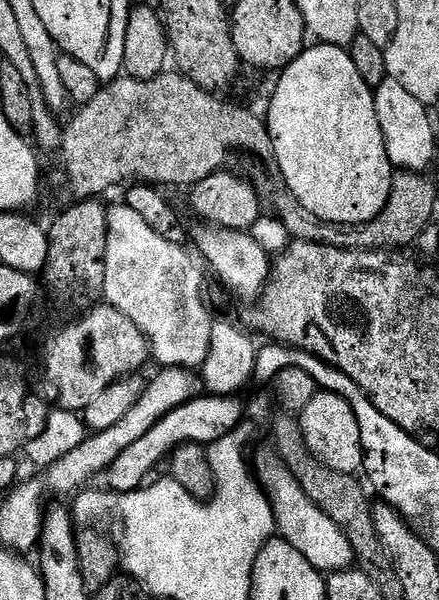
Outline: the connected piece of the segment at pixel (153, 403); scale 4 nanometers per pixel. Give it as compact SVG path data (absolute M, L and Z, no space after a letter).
M167 367L158 370L158 372L153 380L150 378L146 382L142 397L121 421L116 422L109 429L90 434L77 449L47 468L44 472L45 483L55 494L70 494L69 496L72 496L74 493L88 488L92 484L89 482L96 475L97 478L104 476L105 470L111 465L111 461L115 461L115 457L119 457L119 453L123 453L123 449L128 449L134 441L139 441L139 437L143 437L143 433L147 433L147 429L151 429L151 425L155 425L167 413L179 409L187 401L196 399L198 395L202 394L202 380L196 370Z

